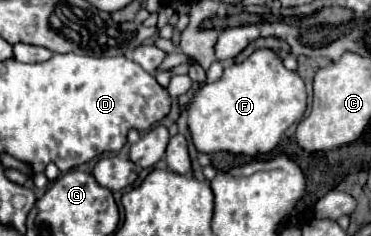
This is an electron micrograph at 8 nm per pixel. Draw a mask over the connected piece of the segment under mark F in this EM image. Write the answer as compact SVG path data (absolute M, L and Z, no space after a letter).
M256 49L246 61L230 63L224 75L200 87L188 107L188 127L200 153L270 153L284 131L302 119L306 111L306 87L296 71L288 71L272 49Z

